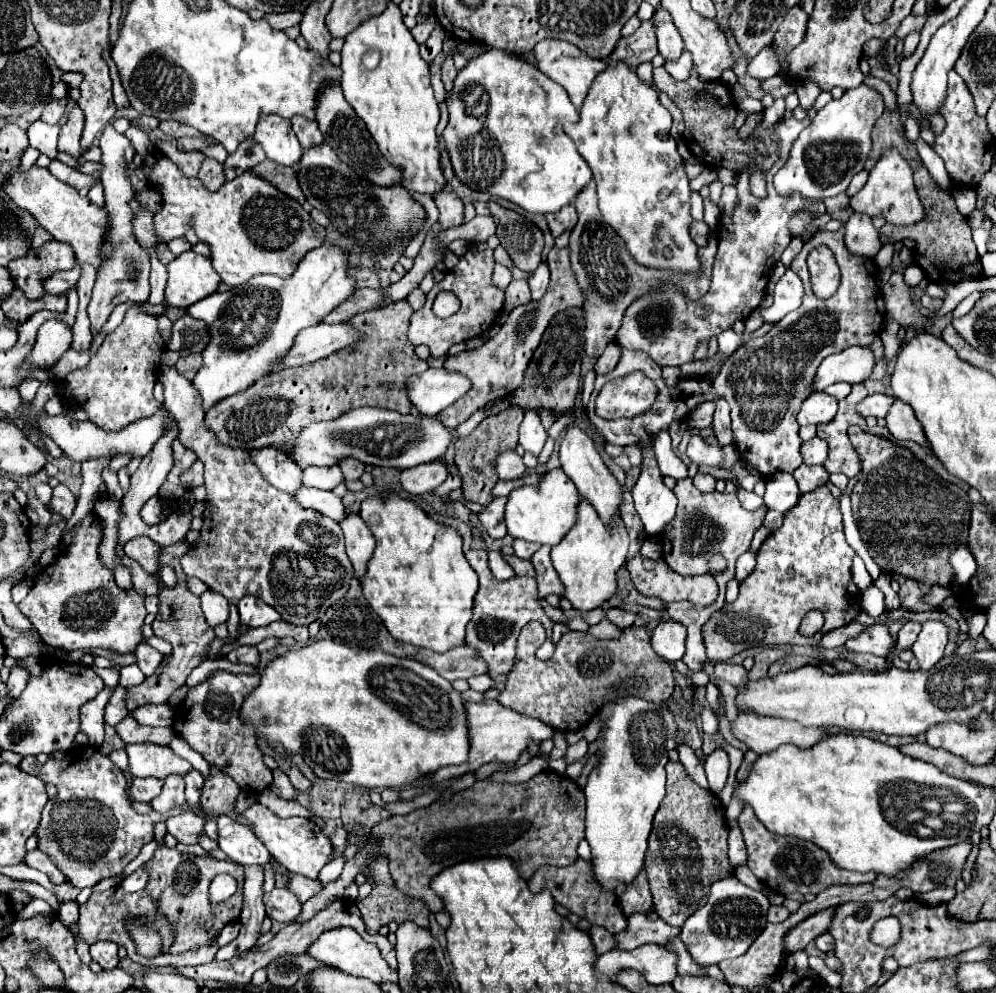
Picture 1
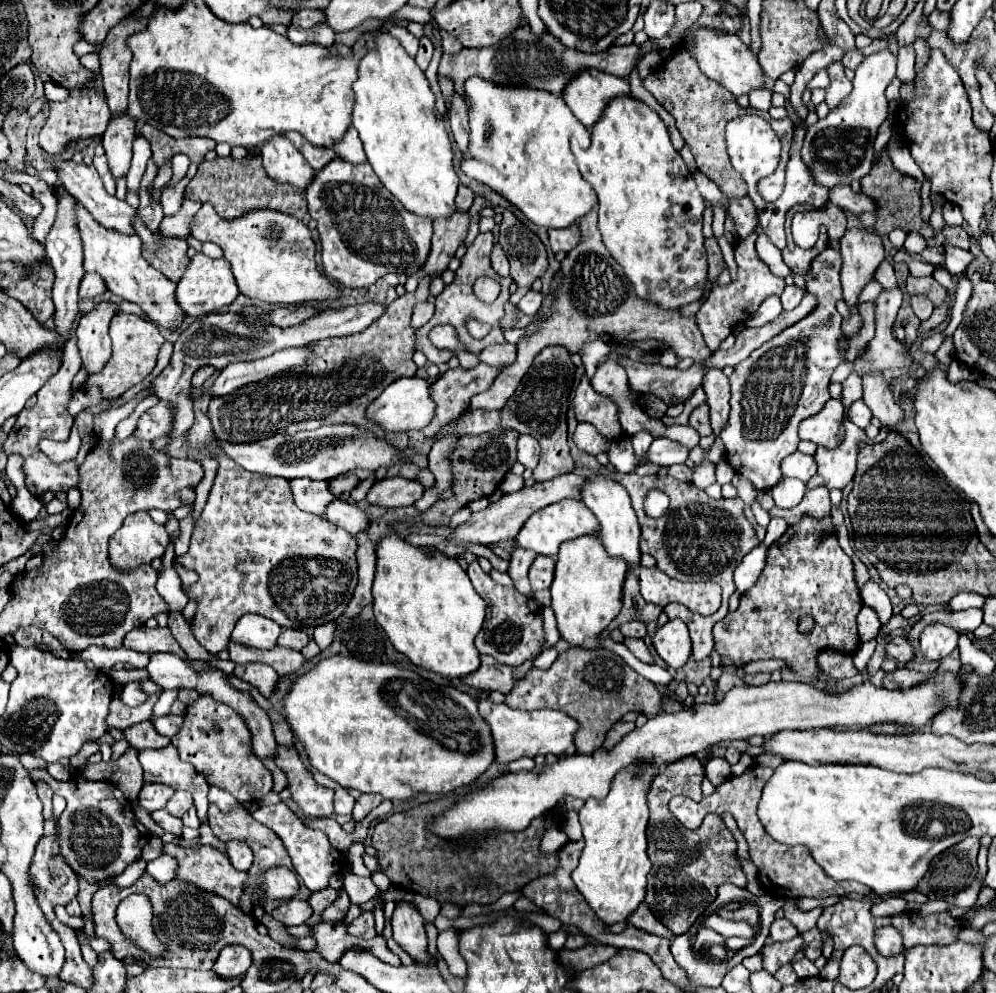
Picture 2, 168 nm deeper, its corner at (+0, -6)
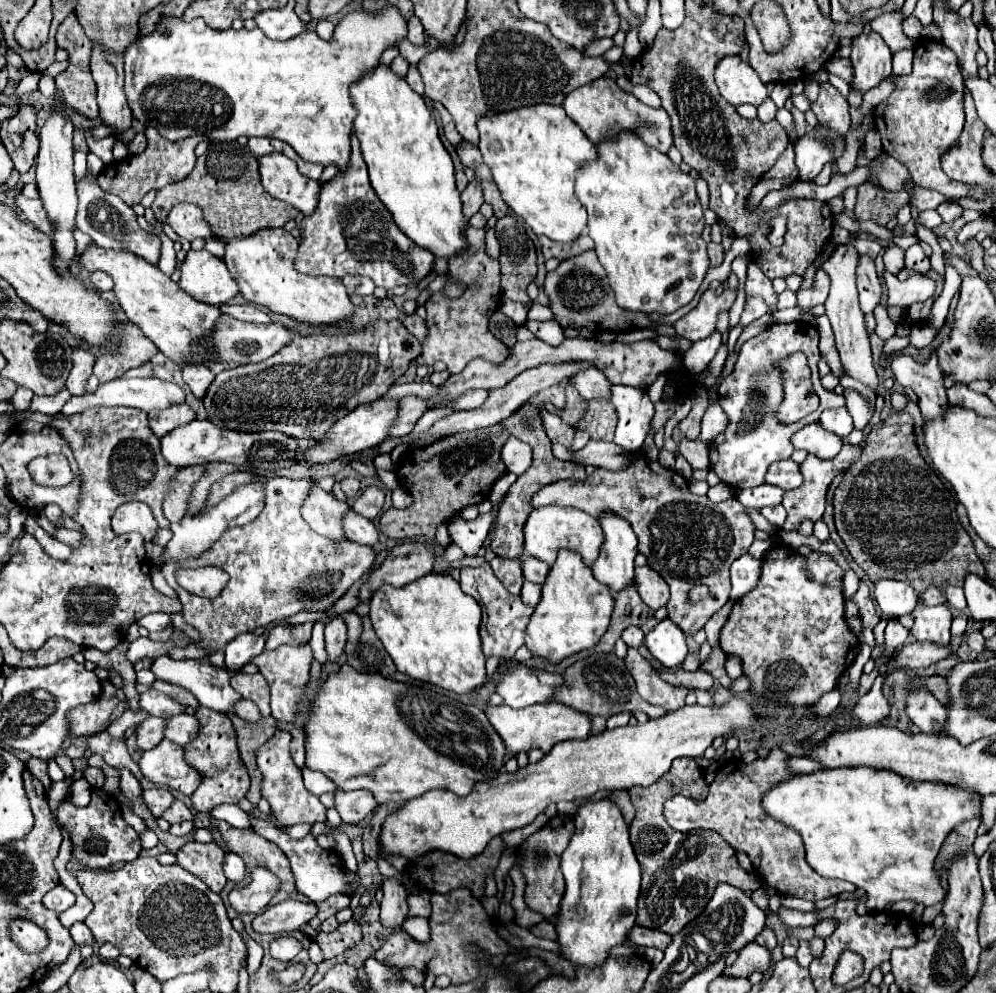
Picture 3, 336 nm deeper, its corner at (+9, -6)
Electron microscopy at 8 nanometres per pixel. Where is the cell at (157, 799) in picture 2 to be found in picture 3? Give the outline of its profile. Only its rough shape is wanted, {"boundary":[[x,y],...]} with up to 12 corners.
{"boundary":[[163,788],[143,790],[143,802],[153,816],[161,816],[173,802]]}

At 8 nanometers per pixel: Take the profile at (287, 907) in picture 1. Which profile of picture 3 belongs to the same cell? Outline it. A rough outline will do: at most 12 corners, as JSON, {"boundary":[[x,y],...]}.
{"boundary":[[285,900],[253,920],[261,934],[293,932],[307,924],[313,902]]}

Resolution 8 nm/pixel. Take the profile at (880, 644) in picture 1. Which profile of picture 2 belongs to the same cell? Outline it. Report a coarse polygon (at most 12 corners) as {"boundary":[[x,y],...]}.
{"boundary":[[906,638],[888,642],[886,654],[906,664],[914,658],[914,648]]}

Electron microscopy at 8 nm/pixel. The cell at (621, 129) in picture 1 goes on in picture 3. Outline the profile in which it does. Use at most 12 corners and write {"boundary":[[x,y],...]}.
{"boundary":[[631,130],[575,194],[625,310],[671,314],[709,268],[695,178]]}

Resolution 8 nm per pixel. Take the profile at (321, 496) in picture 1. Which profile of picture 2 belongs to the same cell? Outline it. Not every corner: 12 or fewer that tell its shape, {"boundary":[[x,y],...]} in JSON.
{"boundary":[[332,502],[326,518],[352,536],[370,528],[356,504]]}

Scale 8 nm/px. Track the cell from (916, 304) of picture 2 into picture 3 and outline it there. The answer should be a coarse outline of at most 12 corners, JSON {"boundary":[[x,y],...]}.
{"boundary":[[885,272],[889,306],[907,310],[935,292],[935,282],[913,274],[905,282]]}

